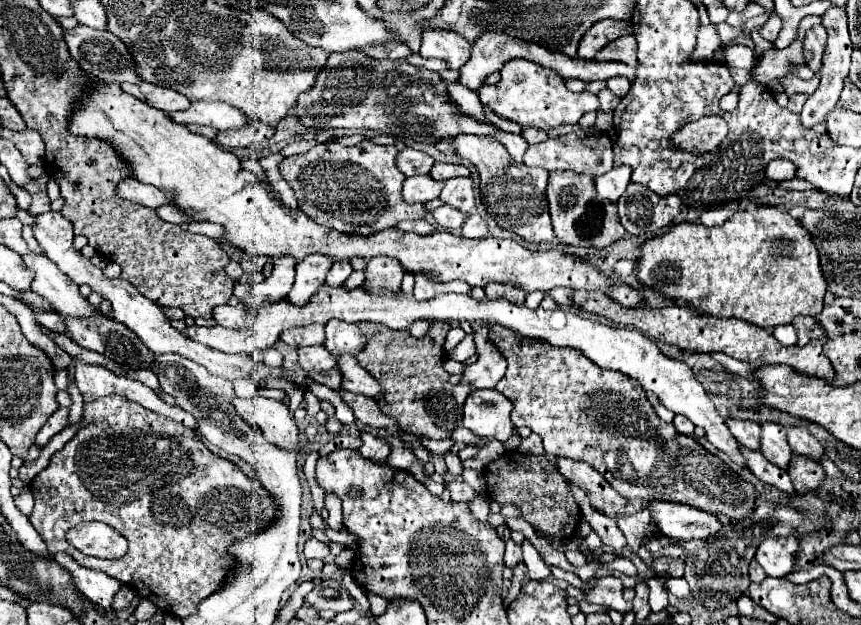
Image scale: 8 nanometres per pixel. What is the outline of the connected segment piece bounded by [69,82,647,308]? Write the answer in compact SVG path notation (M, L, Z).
M101 82L95 86L77 108L77 116L73 116L69 130L73 134L107 138L131 164L133 178L157 188L175 190L177 196L173 204L199 220L221 224L229 234L229 242L253 256L291 254L297 260L303 260L307 254L319 252L335 260L349 260L351 256L369 260L383 254L397 258L409 272L427 272L435 282L463 280L469 286L483 288L489 282L503 282L519 286L525 292L549 292L559 286L573 290L603 290L607 296L615 298L627 308L647 308L643 294L635 286L607 278L591 260L565 254L557 248L529 250L515 240L469 240L451 232L419 236L391 228L371 236L351 236L339 234L337 230L327 230L307 218L307 214L301 210L289 210L279 200L271 184L265 184L249 170L239 168L239 158L235 154L223 150L213 140L193 134L185 126L171 122L167 114L125 94L115 84Z

